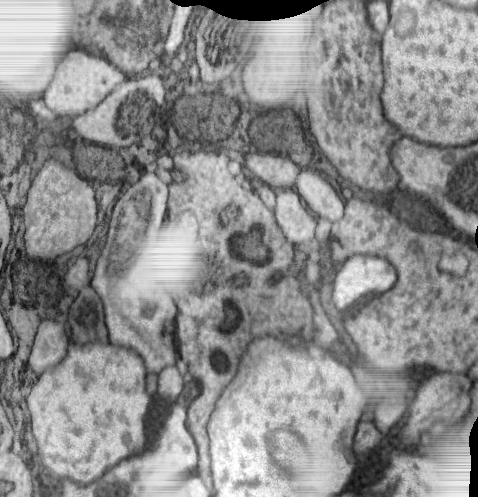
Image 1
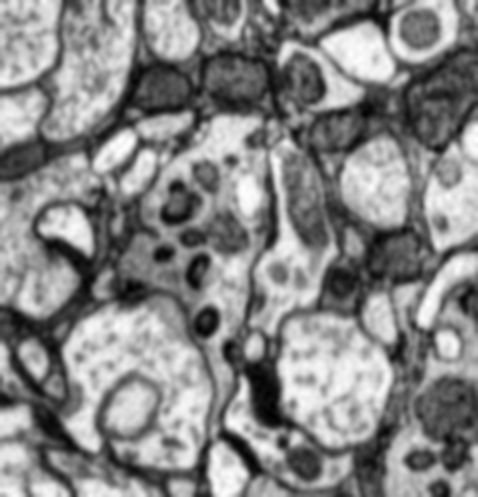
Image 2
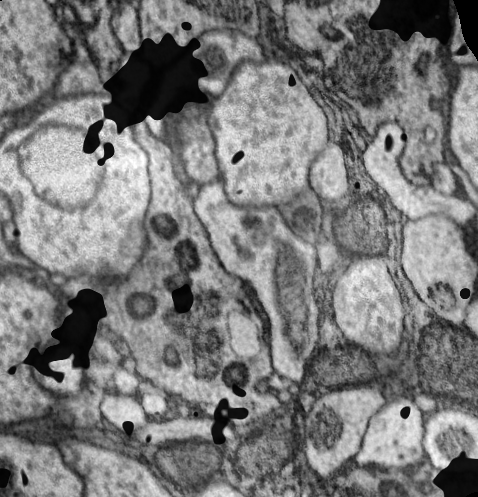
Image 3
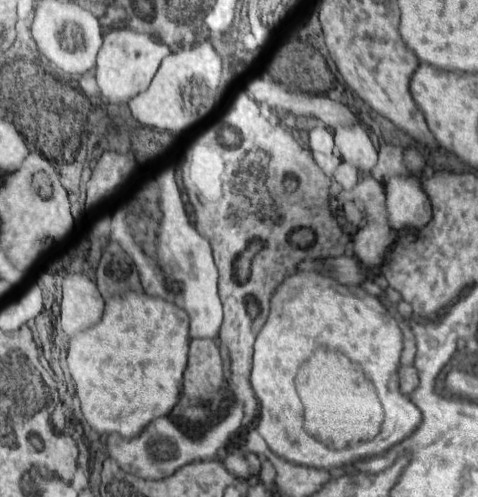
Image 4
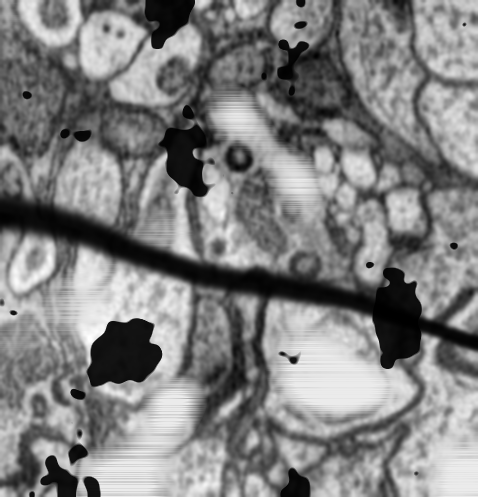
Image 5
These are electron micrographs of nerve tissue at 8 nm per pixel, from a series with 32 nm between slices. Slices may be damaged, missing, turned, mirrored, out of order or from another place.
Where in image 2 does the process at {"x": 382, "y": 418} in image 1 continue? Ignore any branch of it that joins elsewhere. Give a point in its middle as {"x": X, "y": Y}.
{"x": 33, "y": 355}

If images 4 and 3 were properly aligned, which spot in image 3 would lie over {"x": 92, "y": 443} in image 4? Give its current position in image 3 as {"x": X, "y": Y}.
{"x": 278, "y": 46}

